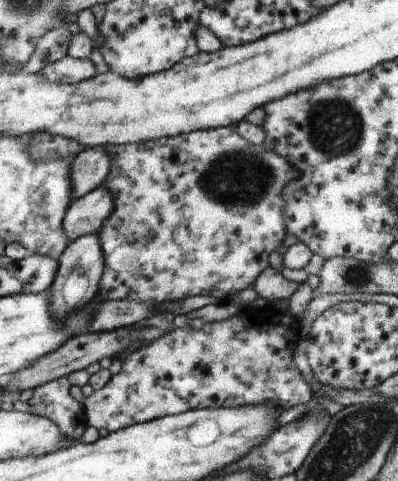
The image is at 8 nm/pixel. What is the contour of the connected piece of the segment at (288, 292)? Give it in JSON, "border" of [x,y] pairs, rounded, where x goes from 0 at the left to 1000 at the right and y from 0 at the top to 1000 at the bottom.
{"border":[[[678,551],[651,568],[636,584],[636,601],[653,613],[656,628],[711,626],[726,622],[761,588],[741,588],[719,580],[701,563]]]}

